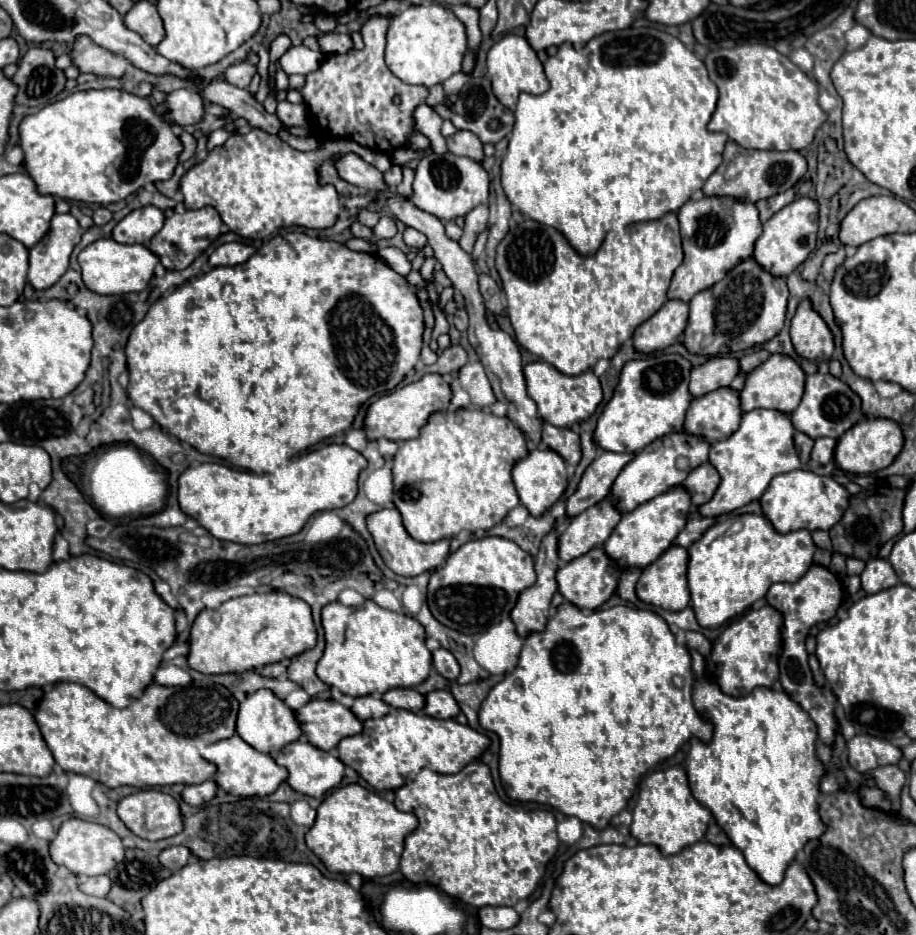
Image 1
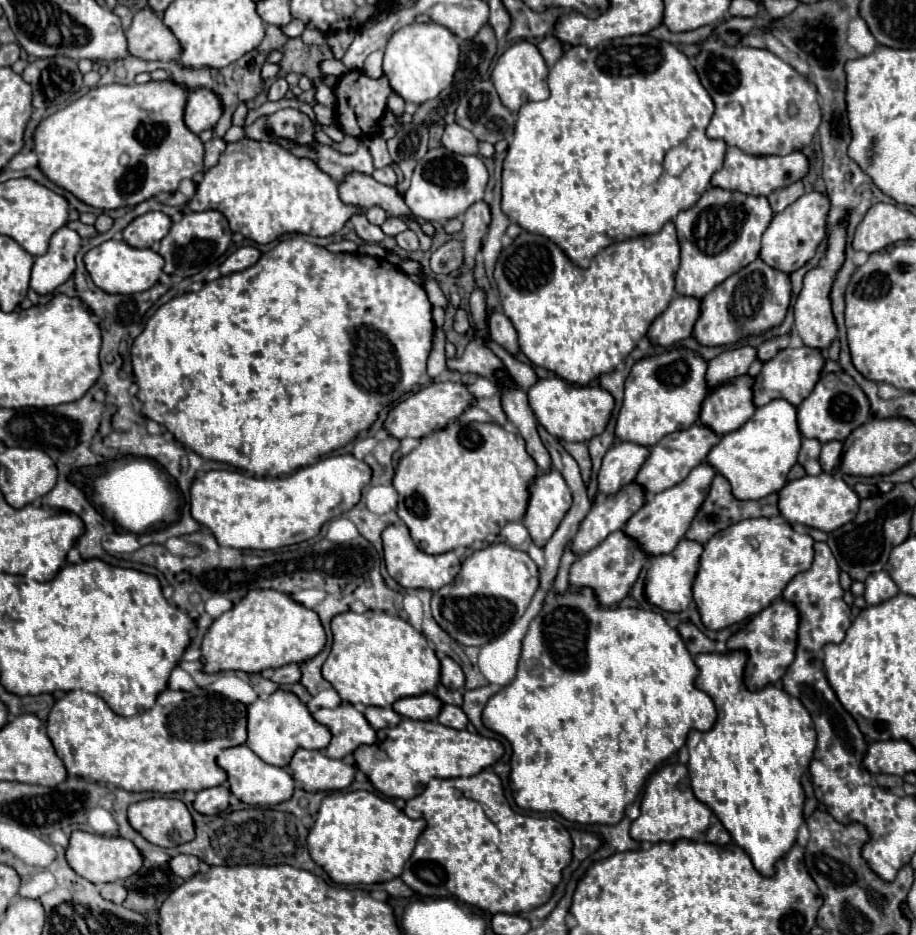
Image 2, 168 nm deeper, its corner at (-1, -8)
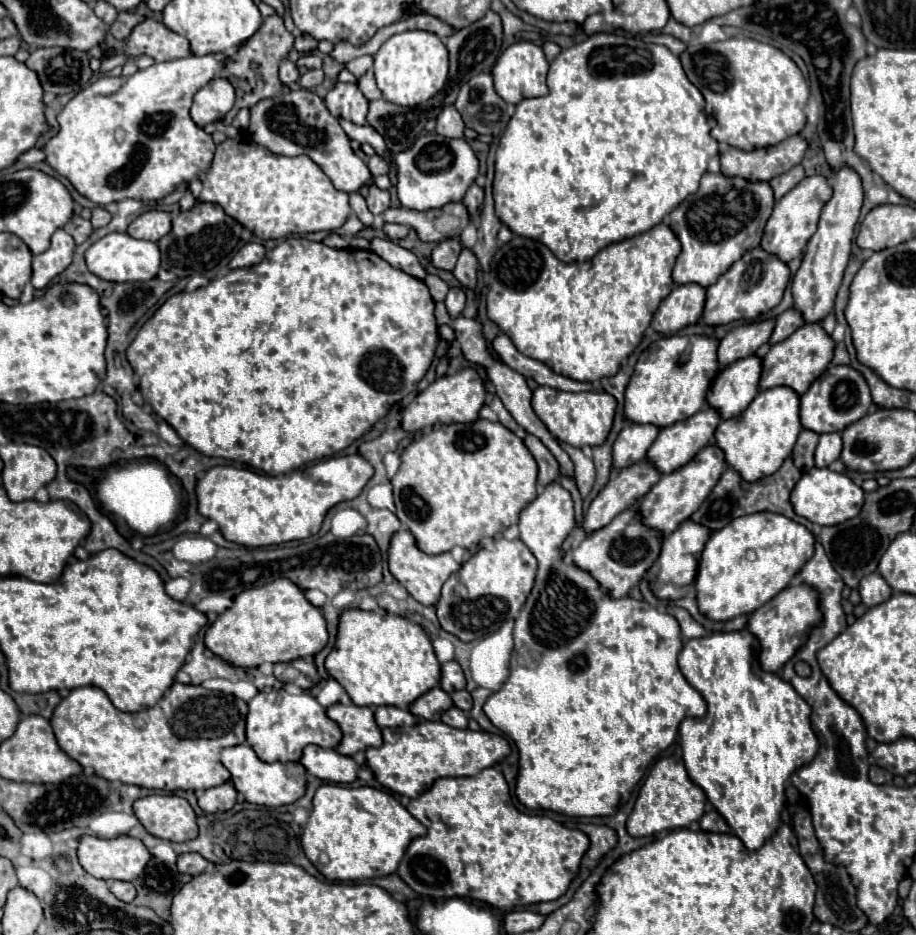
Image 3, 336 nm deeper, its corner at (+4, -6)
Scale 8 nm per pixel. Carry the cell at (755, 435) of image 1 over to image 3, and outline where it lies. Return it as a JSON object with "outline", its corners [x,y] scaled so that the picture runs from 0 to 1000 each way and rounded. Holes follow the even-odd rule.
{"outline":[[[846,413],[831,417],[809,445],[789,449],[781,462],[781,475],[791,483],[791,492],[816,516],[840,509],[850,503],[853,494],[864,486],[874,462],[872,451],[872,421],[861,413]]]}

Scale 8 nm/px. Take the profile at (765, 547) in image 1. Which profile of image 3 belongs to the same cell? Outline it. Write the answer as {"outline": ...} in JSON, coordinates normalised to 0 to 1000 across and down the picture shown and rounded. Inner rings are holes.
{"outline":[[[826,548],[802,554],[776,571],[759,618],[763,652],[783,665],[820,657],[861,627],[866,616],[888,595],[890,573],[864,554],[846,548]]]}

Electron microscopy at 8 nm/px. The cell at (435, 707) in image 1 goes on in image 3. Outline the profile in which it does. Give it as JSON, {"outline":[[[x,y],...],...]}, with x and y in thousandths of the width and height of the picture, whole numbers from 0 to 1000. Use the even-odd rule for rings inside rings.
{"outline":[[[490,757],[486,764],[484,764],[484,772],[495,776],[495,779],[510,779],[510,766],[505,759],[501,757]]]}

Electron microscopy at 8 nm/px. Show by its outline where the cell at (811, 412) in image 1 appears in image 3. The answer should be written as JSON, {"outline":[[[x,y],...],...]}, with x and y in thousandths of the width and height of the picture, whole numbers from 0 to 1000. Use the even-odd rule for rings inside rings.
{"outline":[[[905,391],[896,404],[892,404],[883,417],[874,424],[874,453],[881,460],[892,464],[898,462],[918,462],[922,456],[942,447],[953,428],[949,421],[949,413],[940,398],[929,391]]]}

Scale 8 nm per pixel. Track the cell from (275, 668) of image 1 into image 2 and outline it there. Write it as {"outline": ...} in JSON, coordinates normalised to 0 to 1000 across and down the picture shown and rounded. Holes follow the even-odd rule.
{"outline":[[[314,710],[303,717],[299,717],[299,723],[295,725],[301,732],[321,732],[328,727],[328,710]]]}

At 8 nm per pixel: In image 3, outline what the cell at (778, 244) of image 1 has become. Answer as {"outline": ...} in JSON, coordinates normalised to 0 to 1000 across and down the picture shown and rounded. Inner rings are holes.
{"outline":[[[901,188],[877,190],[866,203],[861,203],[853,214],[846,216],[844,229],[837,235],[837,242],[835,242],[835,248],[833,248],[833,257],[831,257],[833,267],[848,272],[855,280],[861,280],[861,278],[874,274],[879,261],[883,259],[888,248],[892,246],[896,225],[898,225],[901,216],[907,212],[907,207],[909,207],[909,203],[907,203]]]}

